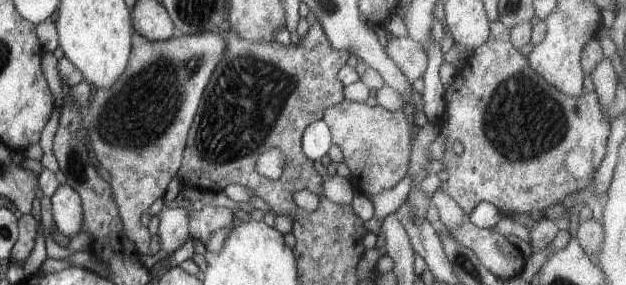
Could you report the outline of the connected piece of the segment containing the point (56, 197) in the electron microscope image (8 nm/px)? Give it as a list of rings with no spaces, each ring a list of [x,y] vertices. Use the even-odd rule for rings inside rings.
[[[66,183],[58,185],[49,196],[51,217],[56,230],[69,238],[80,231],[82,207],[78,193]]]

